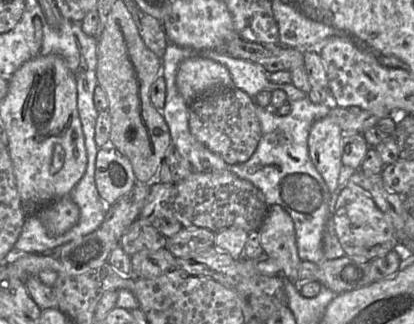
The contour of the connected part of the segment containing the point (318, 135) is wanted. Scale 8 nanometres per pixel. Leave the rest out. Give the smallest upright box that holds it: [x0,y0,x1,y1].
[307,117,343,194]

